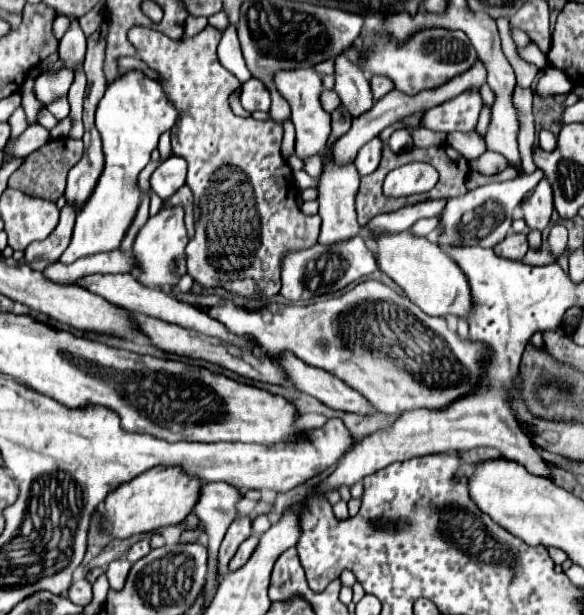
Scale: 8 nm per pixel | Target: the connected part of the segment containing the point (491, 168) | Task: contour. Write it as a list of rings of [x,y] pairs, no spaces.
[[[484,152],[480,158],[470,162],[470,170],[485,176],[494,176],[508,166],[508,160],[496,152]]]

